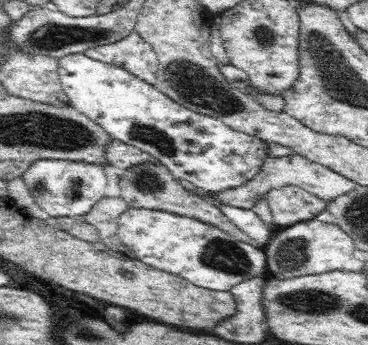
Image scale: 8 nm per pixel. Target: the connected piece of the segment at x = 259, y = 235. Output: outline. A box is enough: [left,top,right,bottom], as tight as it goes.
[217,203,275,246]

